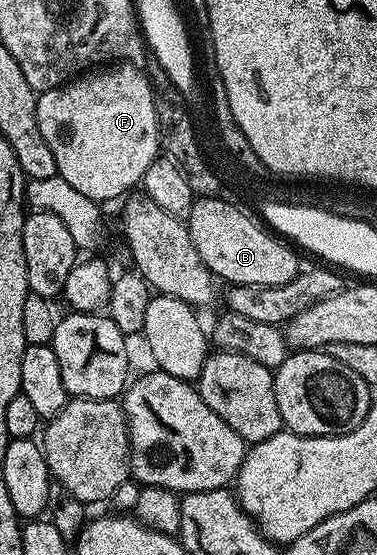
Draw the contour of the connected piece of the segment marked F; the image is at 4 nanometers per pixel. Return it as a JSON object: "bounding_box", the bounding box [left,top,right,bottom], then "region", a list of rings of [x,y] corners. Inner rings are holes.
{"bounding_box":[36,62,162,204],"region":[[[127,62],[97,67],[66,84],[39,93],[36,97],[36,121],[50,154],[54,154],[56,175],[99,204],[133,191],[133,187],[143,181],[146,170],[150,170],[150,162],[154,162],[162,152],[152,82],[143,67]]]}

